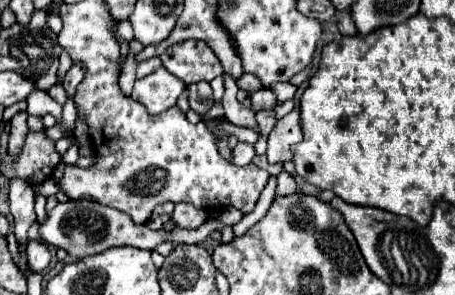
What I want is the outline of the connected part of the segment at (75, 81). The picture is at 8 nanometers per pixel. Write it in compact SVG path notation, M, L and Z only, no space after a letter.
M74 62L70 66L70 70L66 72L66 76L64 76L64 88L68 92L68 100L74 100L74 90L82 82L84 74L86 74L86 66L82 66L82 62Z

